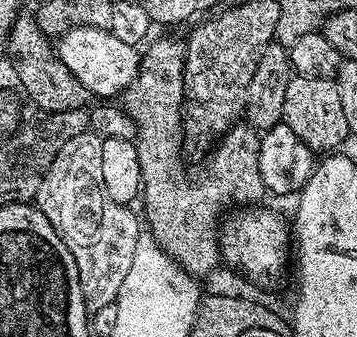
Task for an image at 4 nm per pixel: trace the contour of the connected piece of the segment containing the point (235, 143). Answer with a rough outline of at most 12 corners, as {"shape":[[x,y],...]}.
{"shape":[[154,38],[123,93],[143,223],[194,277],[219,228],[266,198],[261,135],[238,122],[213,171],[183,154],[185,43]]}

